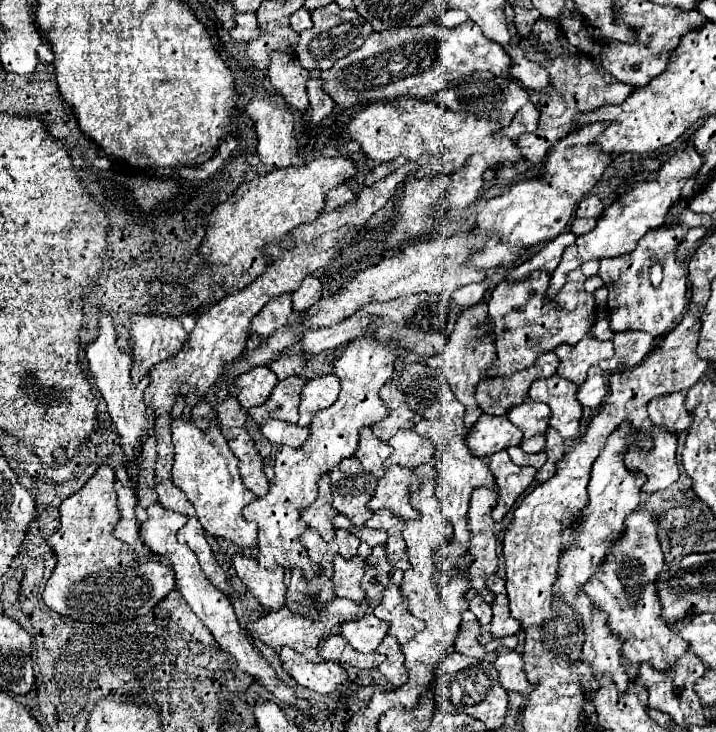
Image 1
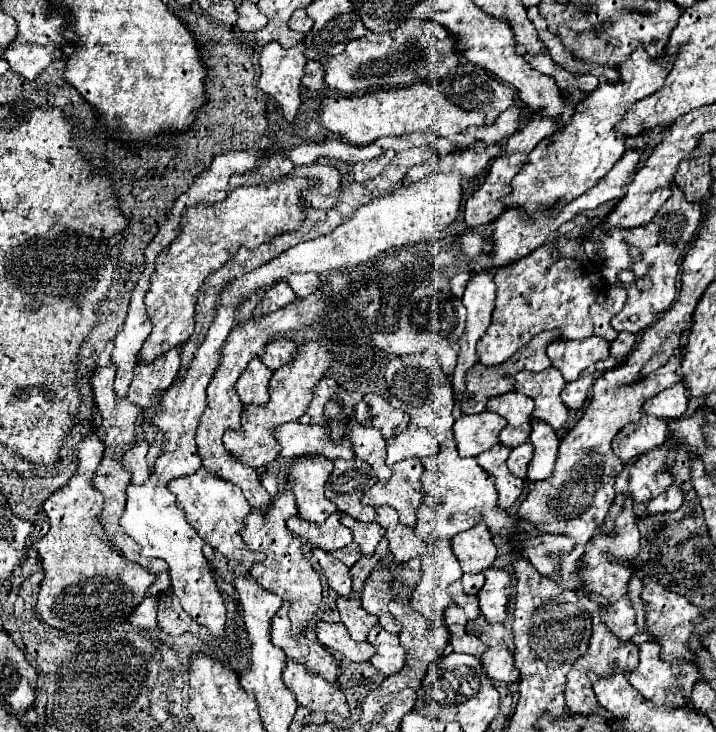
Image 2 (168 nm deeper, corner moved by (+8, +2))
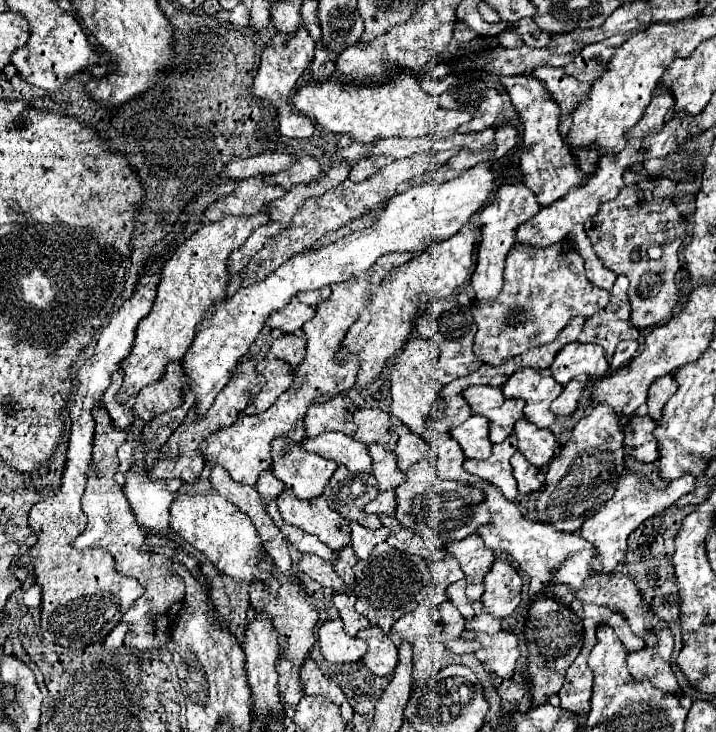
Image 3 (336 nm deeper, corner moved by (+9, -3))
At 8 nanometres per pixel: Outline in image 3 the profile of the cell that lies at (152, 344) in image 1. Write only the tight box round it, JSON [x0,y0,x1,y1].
[133,362,183,422]

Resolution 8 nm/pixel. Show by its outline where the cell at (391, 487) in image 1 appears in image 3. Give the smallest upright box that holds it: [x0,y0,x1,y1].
[365,460,491,542]

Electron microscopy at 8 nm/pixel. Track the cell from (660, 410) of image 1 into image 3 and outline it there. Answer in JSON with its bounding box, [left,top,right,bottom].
[647,374,677,420]

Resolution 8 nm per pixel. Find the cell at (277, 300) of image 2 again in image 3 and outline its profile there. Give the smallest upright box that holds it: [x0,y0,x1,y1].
[267,298,315,334]

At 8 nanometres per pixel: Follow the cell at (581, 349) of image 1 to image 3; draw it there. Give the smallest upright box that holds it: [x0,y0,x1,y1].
[551,342,609,386]

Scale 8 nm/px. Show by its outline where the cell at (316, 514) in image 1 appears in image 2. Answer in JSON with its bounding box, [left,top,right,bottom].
[286,455,338,525]

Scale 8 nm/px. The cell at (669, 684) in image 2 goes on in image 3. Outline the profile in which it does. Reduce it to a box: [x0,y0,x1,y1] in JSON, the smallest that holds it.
[627,618,679,694]

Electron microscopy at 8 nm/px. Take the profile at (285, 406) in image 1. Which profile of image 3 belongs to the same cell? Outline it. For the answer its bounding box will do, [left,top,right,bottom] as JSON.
[201,254,411,486]

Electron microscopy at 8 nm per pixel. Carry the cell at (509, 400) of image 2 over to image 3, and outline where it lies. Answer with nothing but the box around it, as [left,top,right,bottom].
[463,386,525,444]

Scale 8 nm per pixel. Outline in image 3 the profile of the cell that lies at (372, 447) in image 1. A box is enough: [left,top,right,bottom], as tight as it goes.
[369,444,405,490]

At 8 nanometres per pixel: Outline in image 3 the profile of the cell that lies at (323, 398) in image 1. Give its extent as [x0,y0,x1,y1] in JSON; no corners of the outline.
[305,394,355,436]

